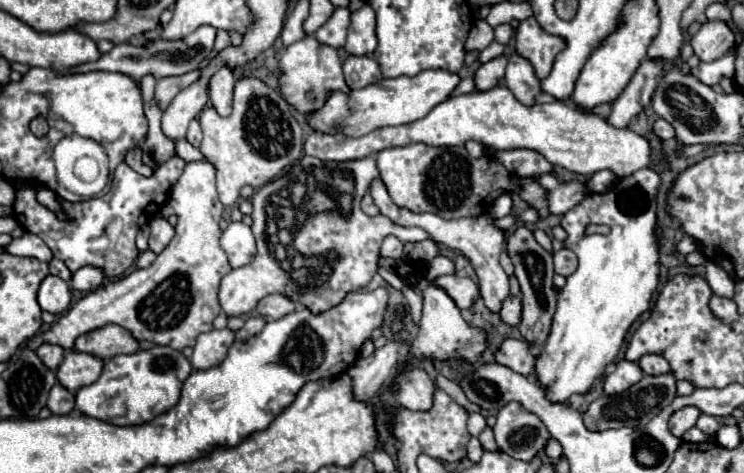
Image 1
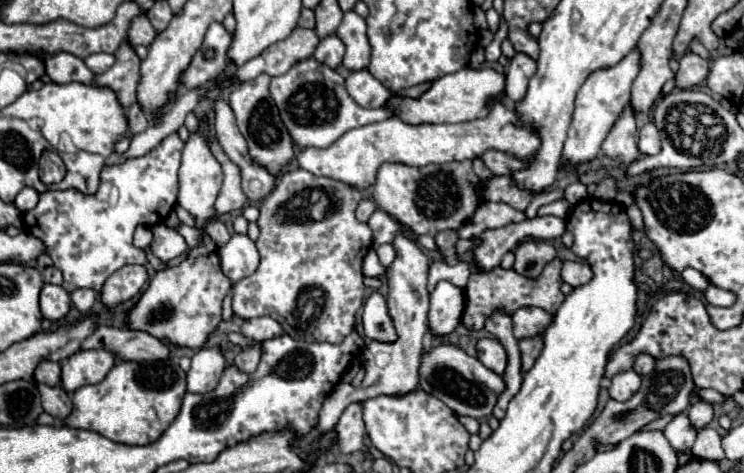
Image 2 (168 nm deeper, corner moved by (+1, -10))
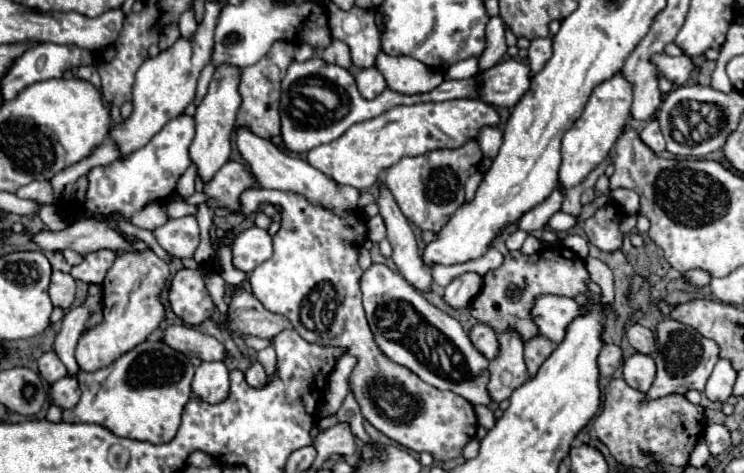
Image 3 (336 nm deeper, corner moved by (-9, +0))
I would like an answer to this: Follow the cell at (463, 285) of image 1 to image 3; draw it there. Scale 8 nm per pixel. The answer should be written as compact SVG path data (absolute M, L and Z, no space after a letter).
M564 246L542 248L532 256L526 256L522 252L508 252L504 264L496 270L490 270L484 276L482 290L472 300L470 310L474 310L472 316L476 320L488 324L496 334L516 332L524 342L528 342L532 336L540 334L530 314L536 298L542 294L558 294L566 298L588 294L586 280L588 280L588 270L584 266L584 260Z

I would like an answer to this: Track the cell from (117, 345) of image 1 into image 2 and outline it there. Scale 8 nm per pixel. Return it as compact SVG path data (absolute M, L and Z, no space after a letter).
M98 326L94 334L90 334L82 342L82 350L106 350L114 354L118 360L126 362L152 362L152 360L164 360L168 356L168 346L146 334L146 332L134 332L124 328L112 328L112 326Z

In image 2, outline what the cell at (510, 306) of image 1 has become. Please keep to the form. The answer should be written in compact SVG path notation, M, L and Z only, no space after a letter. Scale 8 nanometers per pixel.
M520 308L512 314L514 322L514 336L520 338L532 338L536 334L542 334L544 328L550 324L552 316L540 308Z

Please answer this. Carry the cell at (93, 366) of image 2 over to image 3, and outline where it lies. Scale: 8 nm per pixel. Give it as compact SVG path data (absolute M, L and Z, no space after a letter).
M150 248L142 252L124 252L114 260L100 286L104 320L98 326L86 328L78 338L76 360L80 364L80 370L94 372L112 364L118 356L144 342L162 324L166 310L160 302L160 294L166 288L168 276L168 264L160 260Z

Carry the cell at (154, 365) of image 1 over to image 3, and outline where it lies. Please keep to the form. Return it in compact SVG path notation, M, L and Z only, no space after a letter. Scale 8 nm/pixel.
M154 332L146 342L116 358L110 366L96 372L80 370L76 378L82 398L74 408L62 412L62 422L92 422L108 428L120 438L150 444L170 442L180 428L182 410L192 396L192 376L192 362L184 364L184 360L178 360L178 354L164 344L158 332Z

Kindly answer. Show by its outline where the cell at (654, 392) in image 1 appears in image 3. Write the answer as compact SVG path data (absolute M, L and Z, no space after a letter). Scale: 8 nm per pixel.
M662 316L662 320L656 326L656 352L652 354L652 358L658 366L658 372L652 388L646 394L650 400L672 392L686 394L692 388L702 392L708 376L712 374L714 364L720 358L720 348L716 348L714 340L700 336L694 328L688 328L686 324L680 324L670 316Z

